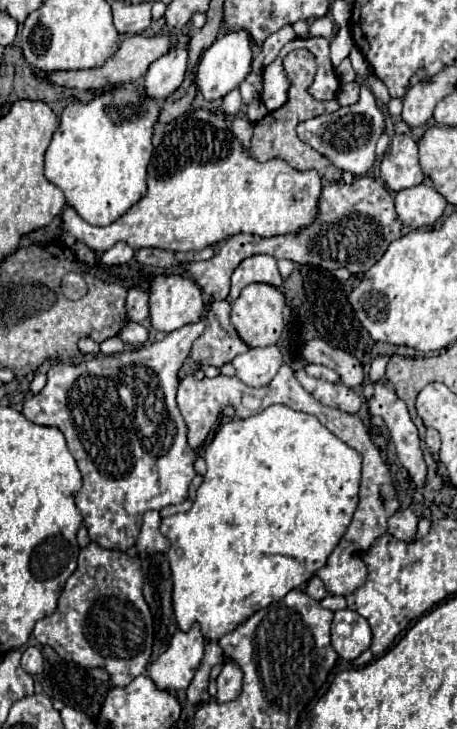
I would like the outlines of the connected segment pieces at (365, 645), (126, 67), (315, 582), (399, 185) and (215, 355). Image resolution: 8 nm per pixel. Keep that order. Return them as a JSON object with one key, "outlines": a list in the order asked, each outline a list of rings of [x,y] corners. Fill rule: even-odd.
{"outlines":[[[[345,609],[345,611],[335,611],[333,623],[331,623],[331,645],[333,645],[333,649],[335,649],[343,659],[347,659],[347,661],[359,657],[359,655],[361,655],[365,649],[369,649],[369,645],[371,645],[371,627],[367,625],[367,619],[359,617],[359,613],[349,611],[349,609]],[[339,621],[347,621],[347,623],[353,625],[351,635],[341,637],[341,635],[337,635],[337,633],[333,631]]],[[[131,35],[125,37],[123,41],[119,41],[117,51],[101,65],[95,69],[79,69],[79,71],[59,71],[59,73],[39,73],[35,71],[37,77],[45,77],[47,81],[61,85],[61,87],[77,87],[77,89],[99,89],[107,83],[125,83],[125,81],[133,81],[139,79],[147,67],[159,59],[161,55],[165,55],[169,51],[171,43],[169,37],[165,35],[155,35],[155,37],[143,37],[143,35]]],[[[311,577],[311,579],[307,581],[305,593],[307,593],[311,599],[315,599],[315,601],[321,601],[323,597],[327,597],[325,585],[323,585],[323,581],[319,581],[319,577]]],[[[395,135],[381,159],[381,179],[391,191],[419,185],[425,177],[419,167],[417,143],[409,135]]],[[[213,301],[213,303],[211,303],[211,307],[209,307],[209,325],[207,325],[207,329],[203,331],[203,335],[193,343],[193,349],[191,349],[191,357],[193,357],[193,361],[195,361],[199,367],[205,367],[205,365],[221,367],[223,363],[231,361],[235,355],[249,351],[249,345],[237,335],[235,327],[231,325],[229,313],[231,313],[229,301]]]]}

